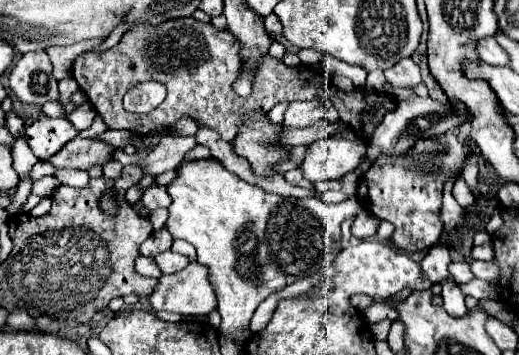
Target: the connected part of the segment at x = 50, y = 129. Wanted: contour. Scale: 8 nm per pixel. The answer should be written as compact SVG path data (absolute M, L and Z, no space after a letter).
M41 115L33 125L29 125L25 133L31 151L41 161L55 155L73 137L77 137L77 129L65 117L51 119L45 115Z

